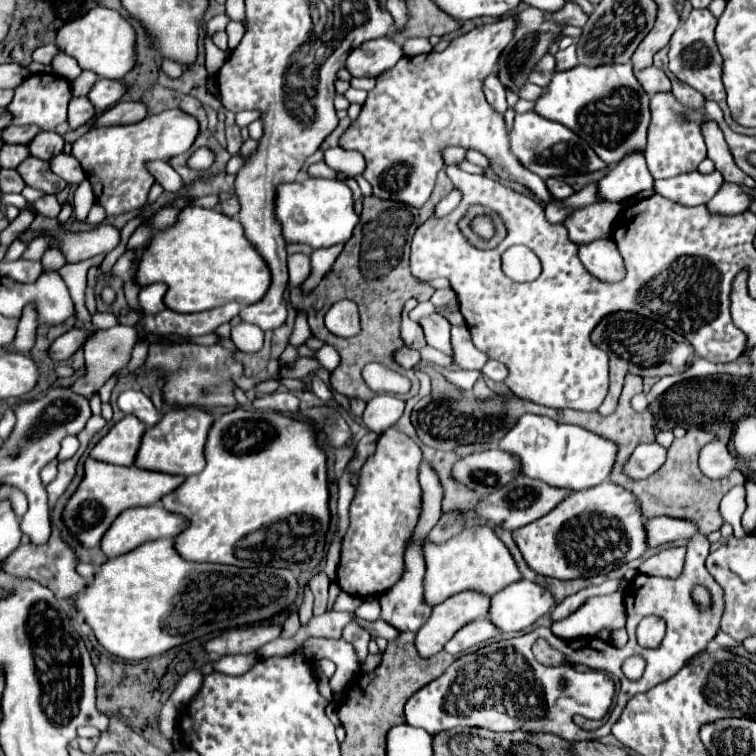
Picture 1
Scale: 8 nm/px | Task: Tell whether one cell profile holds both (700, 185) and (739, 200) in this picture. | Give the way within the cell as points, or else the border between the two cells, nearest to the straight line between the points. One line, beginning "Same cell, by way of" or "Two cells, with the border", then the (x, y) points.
Two cells, with the border (706, 205), (716, 195), (716, 192), (718, 192), (720, 186), (723, 184), (724, 181)

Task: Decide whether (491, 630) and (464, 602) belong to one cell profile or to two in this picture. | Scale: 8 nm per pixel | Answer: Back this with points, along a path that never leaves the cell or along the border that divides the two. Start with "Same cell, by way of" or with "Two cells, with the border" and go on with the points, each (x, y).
Two cells, with the border (443, 650), (448, 640), (456, 632), (459, 632), (460, 628), (477, 619), (489, 619)

